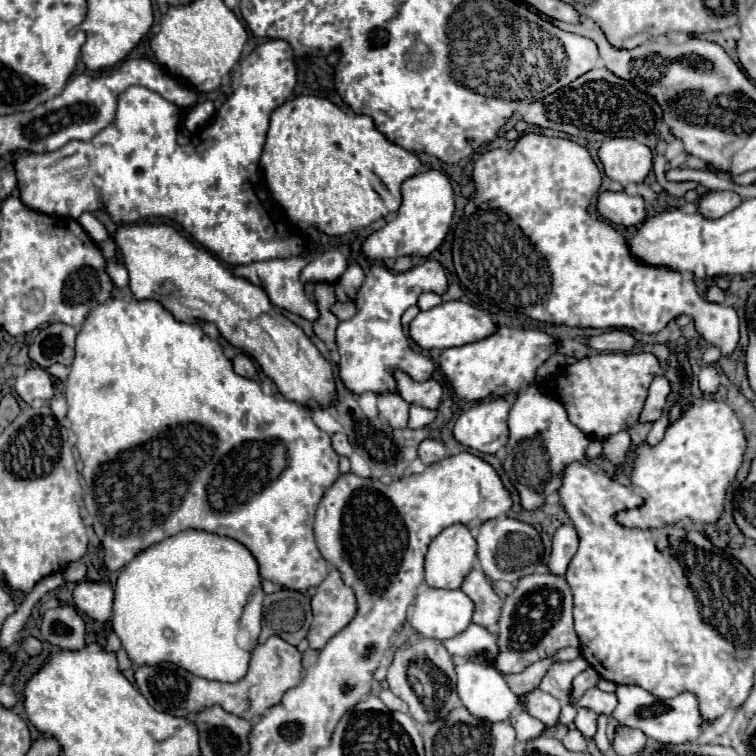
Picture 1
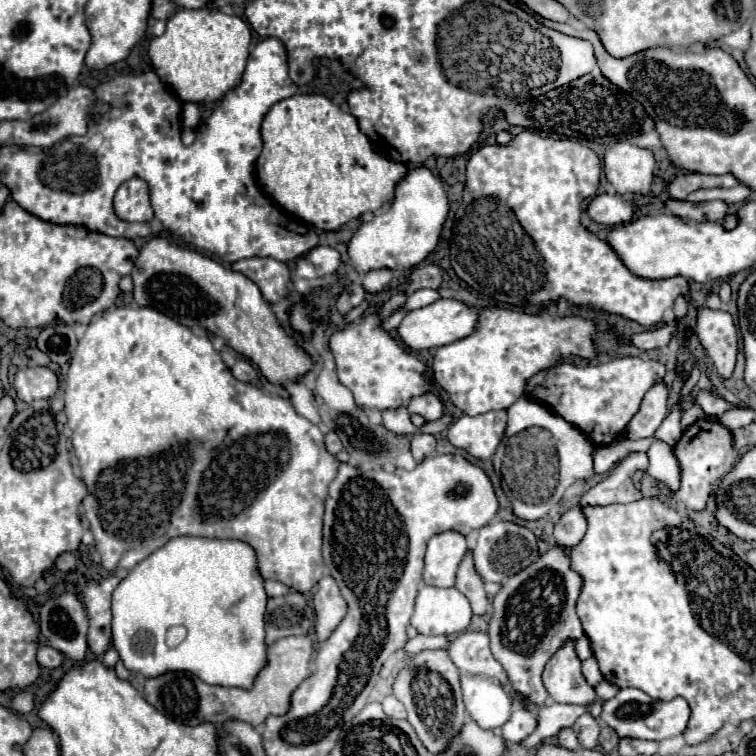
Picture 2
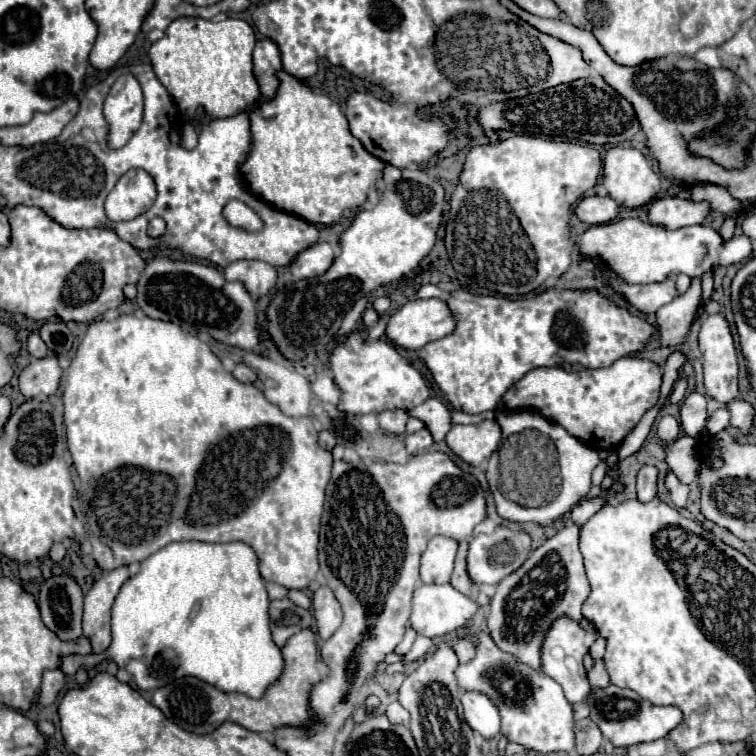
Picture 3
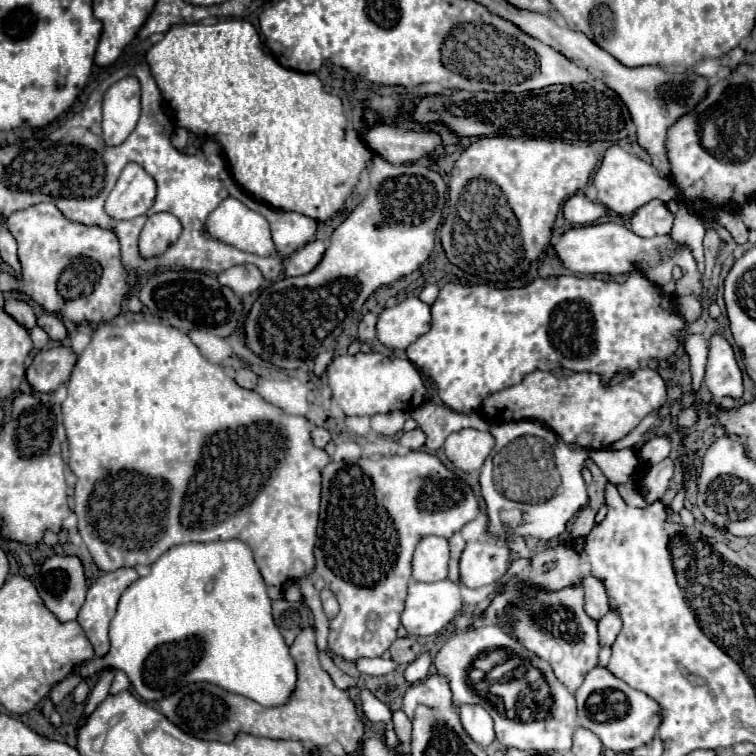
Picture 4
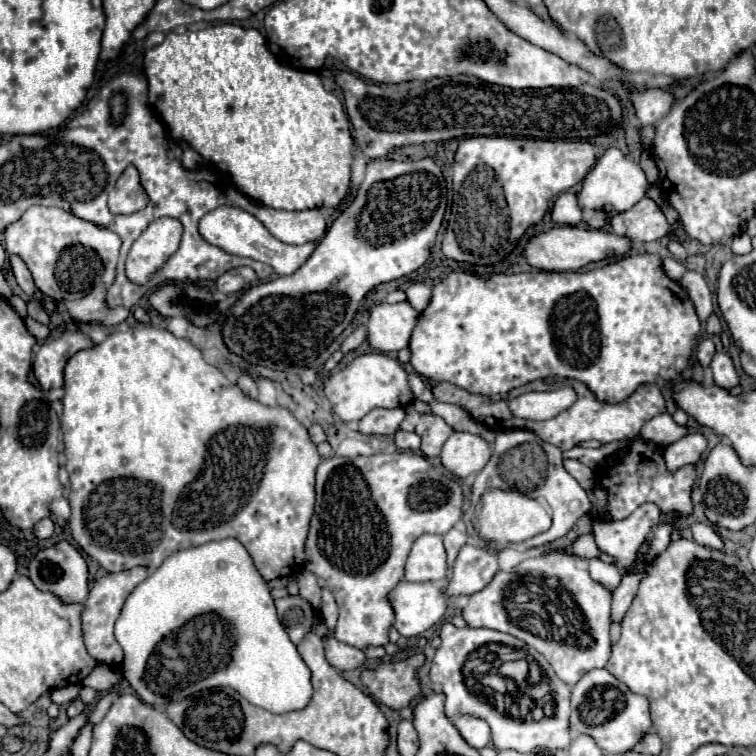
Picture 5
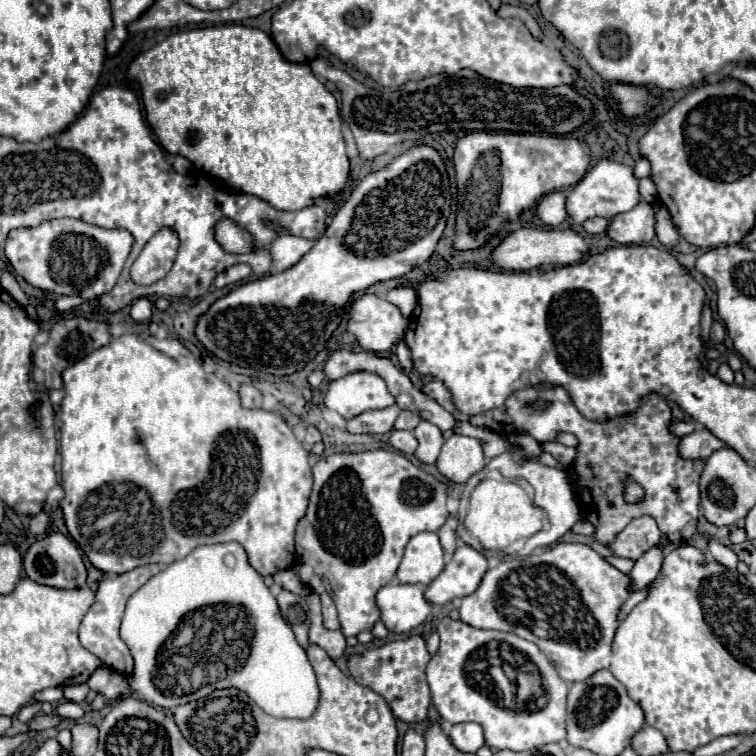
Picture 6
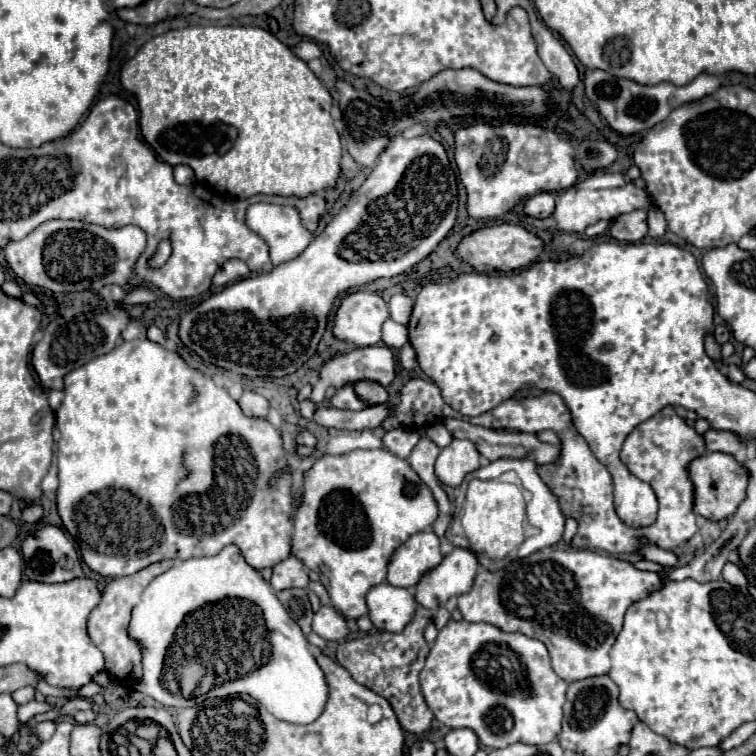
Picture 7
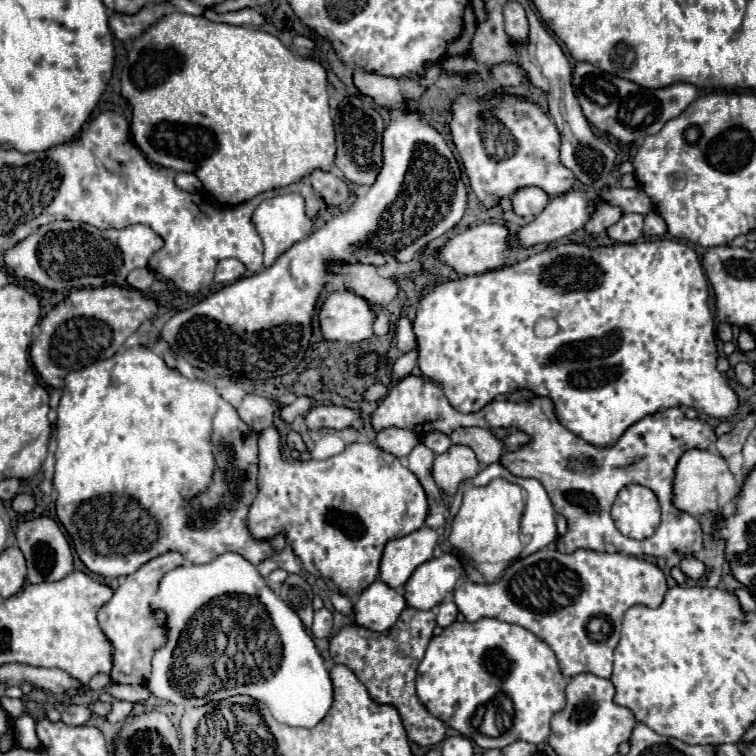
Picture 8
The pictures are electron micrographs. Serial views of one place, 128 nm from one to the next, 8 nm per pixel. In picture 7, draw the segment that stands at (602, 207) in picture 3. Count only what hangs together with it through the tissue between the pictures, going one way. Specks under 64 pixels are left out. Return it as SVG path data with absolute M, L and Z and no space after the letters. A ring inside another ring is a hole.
M540 192L526 200L524 212L532 218L550 218L556 208L556 196L552 192Z

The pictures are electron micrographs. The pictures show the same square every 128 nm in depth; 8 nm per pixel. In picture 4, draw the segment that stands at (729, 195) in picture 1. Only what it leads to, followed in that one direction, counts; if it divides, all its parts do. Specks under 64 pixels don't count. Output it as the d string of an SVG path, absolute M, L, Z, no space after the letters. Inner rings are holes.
M650 200L642 208L638 208L630 218L630 228L644 238L670 234L672 224L674 224L674 214L666 208L662 200Z

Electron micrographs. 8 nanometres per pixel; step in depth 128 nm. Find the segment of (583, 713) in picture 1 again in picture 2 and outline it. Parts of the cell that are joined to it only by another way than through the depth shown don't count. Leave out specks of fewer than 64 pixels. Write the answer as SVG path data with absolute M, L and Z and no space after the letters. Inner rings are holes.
M588 712L582 714L582 716L574 722L572 730L576 732L576 736L578 736L578 740L580 740L580 744L582 744L584 748L596 748L600 724L598 724Z

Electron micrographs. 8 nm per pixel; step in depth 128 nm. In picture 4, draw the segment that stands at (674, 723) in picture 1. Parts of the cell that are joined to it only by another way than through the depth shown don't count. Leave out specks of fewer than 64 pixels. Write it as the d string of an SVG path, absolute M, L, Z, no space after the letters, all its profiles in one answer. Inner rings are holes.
M596 666L588 672L584 684L576 690L576 702L580 726L596 732L604 748L610 748L616 754L632 752L634 748L648 744L656 736L662 722L660 706L652 698L630 688L602 666Z

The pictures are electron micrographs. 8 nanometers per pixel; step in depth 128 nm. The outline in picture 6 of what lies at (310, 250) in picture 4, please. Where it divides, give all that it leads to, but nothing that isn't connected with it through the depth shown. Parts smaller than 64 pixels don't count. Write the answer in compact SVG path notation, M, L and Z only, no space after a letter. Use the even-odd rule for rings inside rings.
M224 218L215 226L215 239L220 246L232 254L248 253L253 248L253 239L249 232L237 226L231 219ZM280 234L268 246L268 252L272 256L272 270L278 274L282 270L292 268L312 248L312 244L314 244L312 240L300 240L298 236Z

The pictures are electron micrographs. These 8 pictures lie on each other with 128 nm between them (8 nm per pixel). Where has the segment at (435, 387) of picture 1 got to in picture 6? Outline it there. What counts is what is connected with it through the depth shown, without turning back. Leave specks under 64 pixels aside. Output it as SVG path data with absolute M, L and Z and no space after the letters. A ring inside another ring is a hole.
M420 420L420 424L414 430L414 436L418 438L418 448L416 448L416 458L424 464L434 464L440 448L444 444L442 430L426 420Z

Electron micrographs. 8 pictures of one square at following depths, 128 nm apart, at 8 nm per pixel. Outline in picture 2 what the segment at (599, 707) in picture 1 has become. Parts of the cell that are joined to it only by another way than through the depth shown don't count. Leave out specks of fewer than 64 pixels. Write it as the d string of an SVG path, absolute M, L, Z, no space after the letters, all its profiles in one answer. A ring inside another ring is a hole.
M568 642L548 660L542 672L542 682L556 702L592 706L598 700L594 688L588 686L582 676L580 664L574 642Z

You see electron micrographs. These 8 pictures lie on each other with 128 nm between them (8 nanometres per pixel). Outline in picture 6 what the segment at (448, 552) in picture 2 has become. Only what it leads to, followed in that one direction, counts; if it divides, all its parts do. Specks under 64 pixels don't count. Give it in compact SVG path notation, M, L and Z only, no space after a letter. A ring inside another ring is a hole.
M436 532L416 534L404 552L396 578L404 584L428 586L444 570L444 552Z

